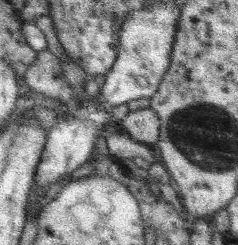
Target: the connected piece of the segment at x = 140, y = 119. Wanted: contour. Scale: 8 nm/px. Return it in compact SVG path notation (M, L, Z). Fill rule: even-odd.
M152 108L130 111L118 121L118 127L125 130L131 139L145 145L155 146L158 143L160 122Z

